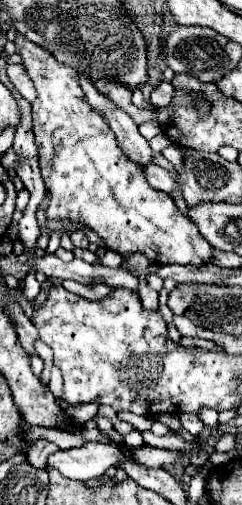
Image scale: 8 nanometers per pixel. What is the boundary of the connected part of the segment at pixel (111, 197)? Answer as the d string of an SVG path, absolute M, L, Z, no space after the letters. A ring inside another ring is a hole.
M16 35L16 49L18 55L24 57L24 67L38 91L38 97L32 103L32 117L42 179L52 195L52 201L46 209L46 217L48 219L68 217L88 225L92 231L98 233L98 237L104 239L108 249L118 251L120 255L142 253L150 261L160 265L192 265L192 267L210 265L214 261L212 245L200 235L198 227L184 213L178 211L172 195L148 187L148 181L142 175L142 167L132 163L120 151L112 129L88 105L86 95L78 83L78 73L72 71L72 67L60 65L44 47L38 47L24 35Z

